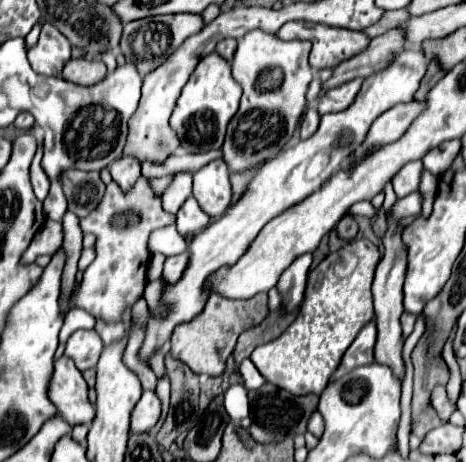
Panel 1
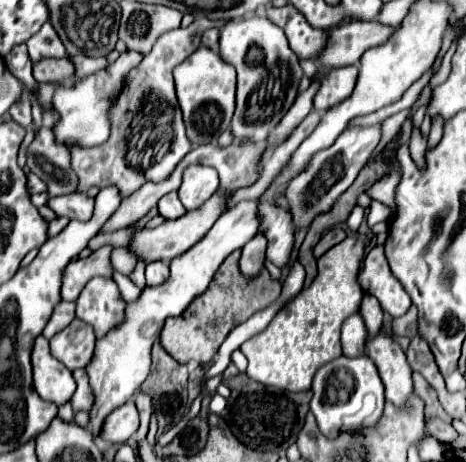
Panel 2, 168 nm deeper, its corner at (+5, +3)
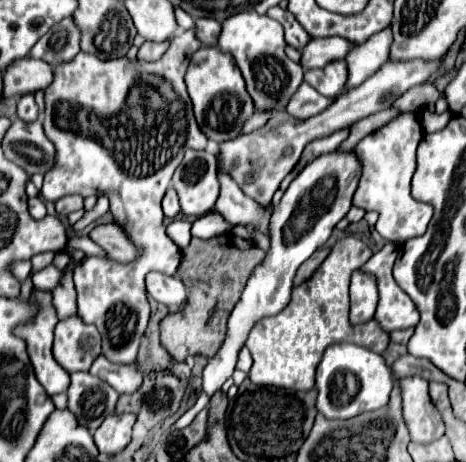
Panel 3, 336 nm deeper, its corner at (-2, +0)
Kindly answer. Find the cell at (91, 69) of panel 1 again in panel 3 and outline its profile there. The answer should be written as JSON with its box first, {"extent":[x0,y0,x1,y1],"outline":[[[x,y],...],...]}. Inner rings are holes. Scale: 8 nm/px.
{"extent":[3,58,53,96],"outline":[[[23,58],[19,60],[19,64],[11,64],[11,68],[3,72],[3,80],[5,96],[31,94],[37,90],[45,90],[47,84],[53,82],[53,66],[43,60]]]}

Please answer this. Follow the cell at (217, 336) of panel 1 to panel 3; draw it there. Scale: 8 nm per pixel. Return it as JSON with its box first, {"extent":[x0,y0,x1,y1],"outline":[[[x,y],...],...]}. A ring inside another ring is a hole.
{"extent":[161,234,265,362],"outline":[[[223,234],[209,240],[193,238],[183,250],[183,260],[177,268],[177,276],[189,290],[189,298],[183,310],[167,314],[161,322],[161,344],[177,360],[185,362],[187,356],[215,356],[223,342],[223,328],[227,328],[227,316],[237,304],[249,276],[263,262],[265,252],[235,234]]]}

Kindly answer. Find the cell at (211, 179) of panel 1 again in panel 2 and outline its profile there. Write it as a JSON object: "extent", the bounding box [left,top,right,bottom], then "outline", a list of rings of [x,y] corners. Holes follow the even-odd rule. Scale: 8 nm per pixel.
{"extent":[178,165,218,211],"outline":[[[188,165],[182,175],[182,185],[178,187],[180,203],[190,211],[198,209],[218,191],[218,173],[206,165]]]}

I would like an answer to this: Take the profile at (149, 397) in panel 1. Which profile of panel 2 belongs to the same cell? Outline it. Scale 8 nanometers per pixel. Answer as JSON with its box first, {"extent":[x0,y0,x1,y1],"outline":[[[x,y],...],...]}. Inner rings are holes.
{"extent":[100,401,138,443],"outline":[[[126,401],[122,407],[114,409],[106,419],[100,429],[100,437],[110,443],[126,443],[138,429],[138,409],[134,401]]]}

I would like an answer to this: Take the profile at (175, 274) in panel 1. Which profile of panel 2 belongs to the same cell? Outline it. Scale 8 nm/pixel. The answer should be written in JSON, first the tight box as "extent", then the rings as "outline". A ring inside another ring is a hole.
{"extent":[146,261,168,287],"outline":[[[154,261],[146,265],[146,285],[154,287],[154,285],[162,285],[168,279],[168,263],[164,261]]]}

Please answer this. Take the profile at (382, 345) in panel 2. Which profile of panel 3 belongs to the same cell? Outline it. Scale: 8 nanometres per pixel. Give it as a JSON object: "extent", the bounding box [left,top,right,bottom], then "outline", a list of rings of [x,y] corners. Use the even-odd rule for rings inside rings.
{"extent":[399,376,445,442],"outline":[[[421,376],[399,378],[403,398],[403,418],[413,442],[433,442],[445,434],[445,422],[433,406],[427,380]]]}

